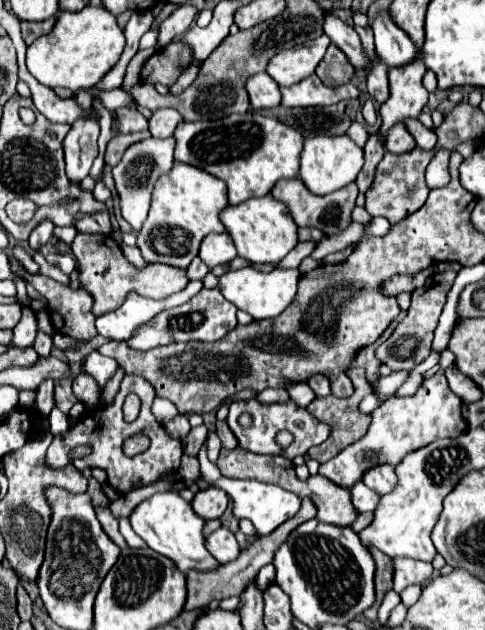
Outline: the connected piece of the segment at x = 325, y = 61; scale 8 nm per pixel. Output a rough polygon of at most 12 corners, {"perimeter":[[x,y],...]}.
{"perimeter":[[330,44],[316,74],[326,86],[352,80],[354,66]]}

